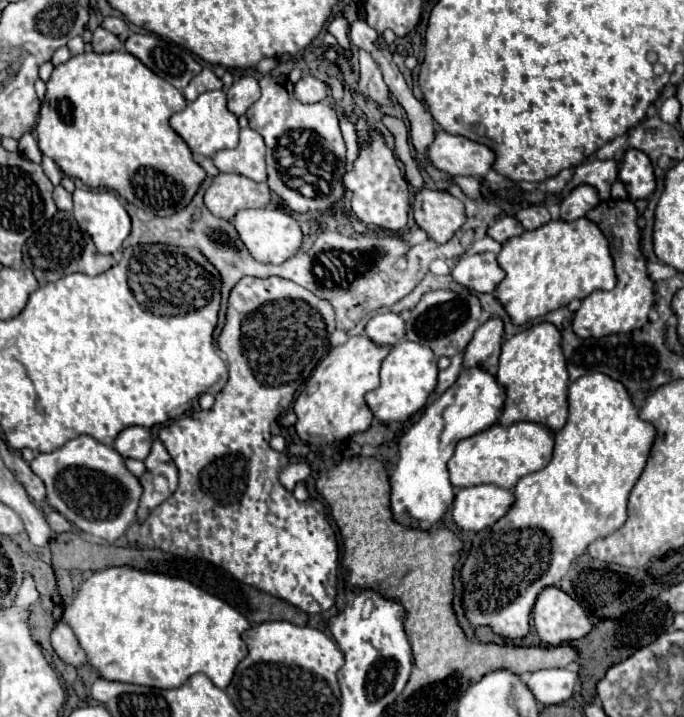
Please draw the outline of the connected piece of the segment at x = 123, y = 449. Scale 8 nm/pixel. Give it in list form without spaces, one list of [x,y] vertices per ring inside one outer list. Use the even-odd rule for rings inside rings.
[[[130,426],[122,430],[114,442],[114,448],[124,458],[138,458],[138,460],[144,460],[150,454],[150,446],[152,446],[152,434],[144,426]]]

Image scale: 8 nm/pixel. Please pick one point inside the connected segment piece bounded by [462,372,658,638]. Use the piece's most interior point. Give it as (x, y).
(581, 495)

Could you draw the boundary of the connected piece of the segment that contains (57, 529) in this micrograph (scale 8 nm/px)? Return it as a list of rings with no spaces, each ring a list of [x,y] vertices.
[[[52,510],[52,512],[48,512],[48,524],[52,526],[52,530],[54,530],[54,534],[62,534],[62,532],[68,532],[70,530],[70,522],[62,516],[62,514],[58,514],[56,510]]]

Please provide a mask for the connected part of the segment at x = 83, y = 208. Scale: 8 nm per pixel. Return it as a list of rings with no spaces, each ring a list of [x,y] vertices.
[[[84,186],[76,187],[74,190],[74,218],[76,218],[78,226],[92,236],[96,248],[102,254],[114,254],[116,250],[120,250],[122,242],[130,234],[130,216],[128,216],[128,212],[118,202],[116,193],[104,188],[95,190]]]

